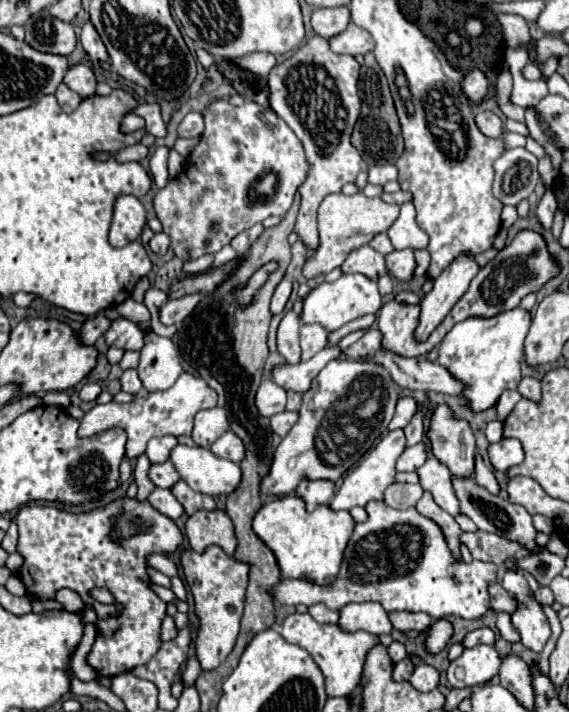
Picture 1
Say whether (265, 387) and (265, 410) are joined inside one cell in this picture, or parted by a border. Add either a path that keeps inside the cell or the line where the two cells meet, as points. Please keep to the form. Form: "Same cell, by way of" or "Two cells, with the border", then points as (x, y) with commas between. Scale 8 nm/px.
Same cell, by way of (264, 399)

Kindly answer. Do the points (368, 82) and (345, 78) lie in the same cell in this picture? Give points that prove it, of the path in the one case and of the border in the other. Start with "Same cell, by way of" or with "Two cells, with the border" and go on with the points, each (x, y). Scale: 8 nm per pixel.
Two cells, with the border (361, 62), (358, 78), (358, 96), (361, 100), (361, 112), (351, 135), (351, 143), (367, 162)

